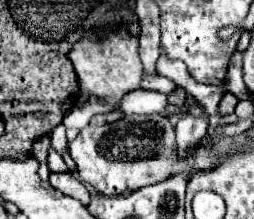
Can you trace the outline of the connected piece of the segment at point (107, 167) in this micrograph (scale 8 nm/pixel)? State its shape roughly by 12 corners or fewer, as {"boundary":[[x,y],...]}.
{"boundary":[[161,114],[83,128],[83,182],[123,196],[171,178],[175,128]]}

